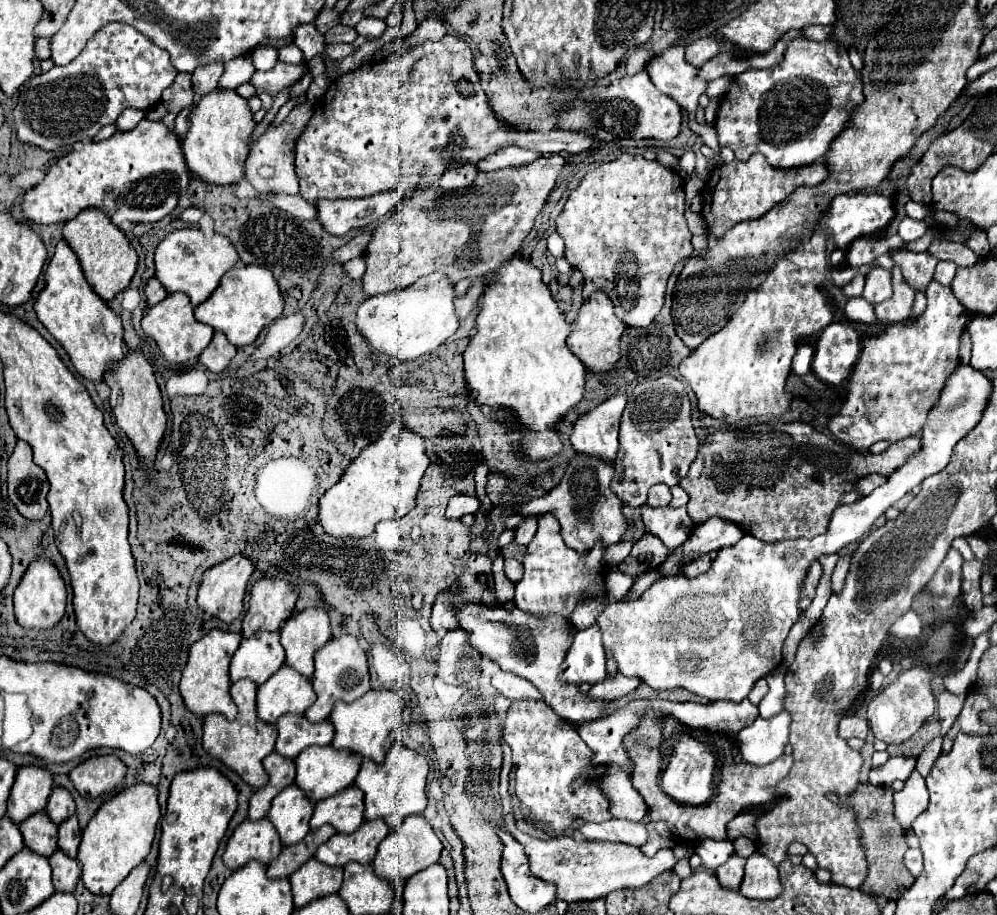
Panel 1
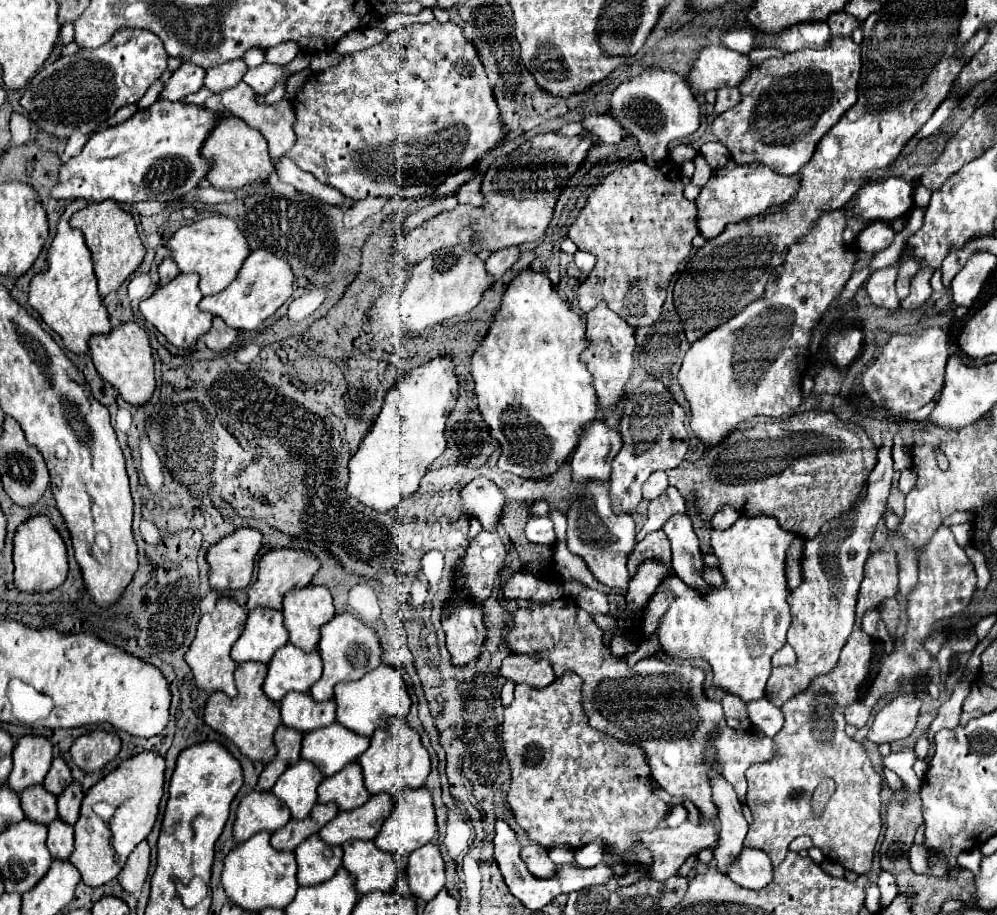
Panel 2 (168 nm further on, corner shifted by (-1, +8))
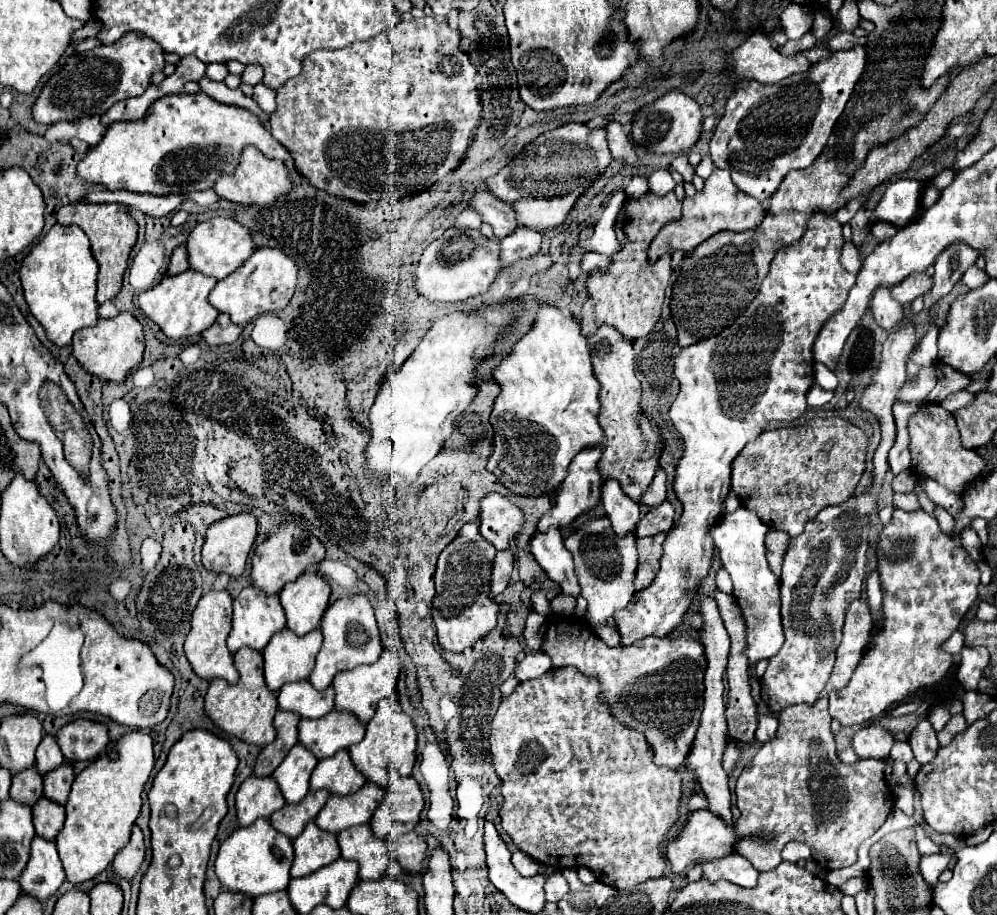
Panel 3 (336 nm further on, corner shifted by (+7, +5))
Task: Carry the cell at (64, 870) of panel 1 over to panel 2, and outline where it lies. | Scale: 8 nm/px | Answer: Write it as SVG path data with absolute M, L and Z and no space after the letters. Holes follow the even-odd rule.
M62 819L48 825L48 841L46 841L52 857L70 859L74 849L74 827L68 827Z

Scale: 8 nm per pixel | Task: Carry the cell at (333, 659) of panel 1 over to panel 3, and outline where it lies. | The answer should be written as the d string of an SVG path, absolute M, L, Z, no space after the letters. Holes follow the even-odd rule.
M364 594L342 598L338 602L334 602L332 606L328 606L328 610L324 612L324 618L320 622L320 630L322 630L324 642L318 652L316 666L310 674L310 684L316 690L326 690L338 672L356 668L360 664L376 662L384 650L382 638L378 632L378 624L374 618L374 610Z

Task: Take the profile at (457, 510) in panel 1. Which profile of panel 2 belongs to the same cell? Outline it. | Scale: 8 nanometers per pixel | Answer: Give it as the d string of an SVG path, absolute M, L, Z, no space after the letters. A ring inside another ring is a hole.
M476 477L462 489L460 499L470 517L476 517L486 531L496 531L506 503L506 497L496 483L486 477Z

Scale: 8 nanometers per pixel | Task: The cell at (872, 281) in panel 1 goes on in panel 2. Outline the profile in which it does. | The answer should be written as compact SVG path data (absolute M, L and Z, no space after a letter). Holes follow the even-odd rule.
M894 267L874 271L868 279L868 285L866 285L872 303L878 307L884 307L884 309L898 309L900 301L896 297L894 283L896 283L896 269Z

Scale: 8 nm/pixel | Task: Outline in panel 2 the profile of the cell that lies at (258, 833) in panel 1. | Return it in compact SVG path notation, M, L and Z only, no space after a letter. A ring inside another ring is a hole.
M250 791L238 805L236 823L234 823L234 837L236 841L250 839L256 831L278 831L290 821L284 803L276 799L270 791Z

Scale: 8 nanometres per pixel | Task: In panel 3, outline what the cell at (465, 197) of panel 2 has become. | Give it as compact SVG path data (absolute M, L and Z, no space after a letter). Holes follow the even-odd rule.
M476 192L468 202L468 210L474 210L482 216L482 222L494 228L494 234L504 238L516 230L514 210L508 204L502 204L490 192Z

